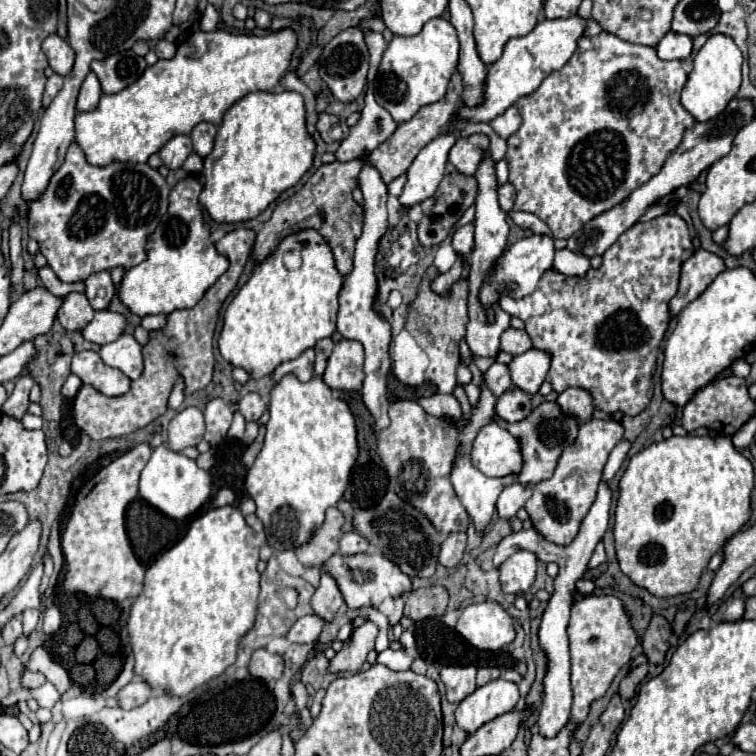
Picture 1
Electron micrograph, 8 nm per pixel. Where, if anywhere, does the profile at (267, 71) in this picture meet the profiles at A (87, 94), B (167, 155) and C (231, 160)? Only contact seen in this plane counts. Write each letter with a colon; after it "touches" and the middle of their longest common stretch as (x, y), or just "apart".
A: touches (94, 108)
B: touches (171, 138)
C: touches (241, 98)

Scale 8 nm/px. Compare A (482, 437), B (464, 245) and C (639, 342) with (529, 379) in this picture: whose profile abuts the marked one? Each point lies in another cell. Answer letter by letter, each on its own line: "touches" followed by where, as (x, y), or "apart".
A: apart
B: apart
C: touches (550, 360)

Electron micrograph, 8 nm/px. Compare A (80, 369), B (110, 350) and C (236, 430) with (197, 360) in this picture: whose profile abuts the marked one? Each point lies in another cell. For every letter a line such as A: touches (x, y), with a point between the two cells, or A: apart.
A: touches (106, 394)
B: touches (143, 364)
C: apart

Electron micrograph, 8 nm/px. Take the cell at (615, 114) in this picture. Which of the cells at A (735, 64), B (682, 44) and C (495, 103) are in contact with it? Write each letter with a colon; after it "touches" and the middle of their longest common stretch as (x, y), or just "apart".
A: touches (682, 104)
B: touches (665, 59)
C: touches (551, 72)

